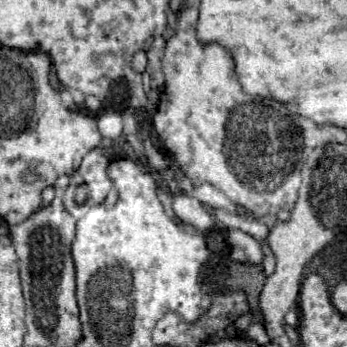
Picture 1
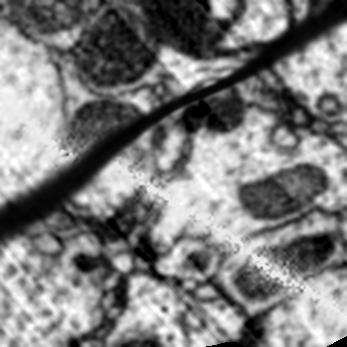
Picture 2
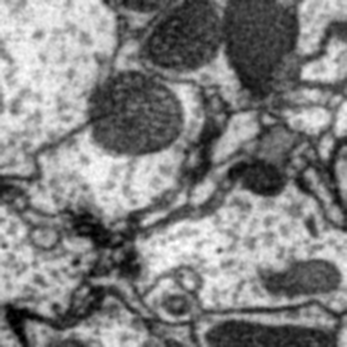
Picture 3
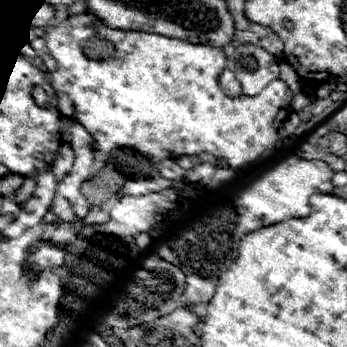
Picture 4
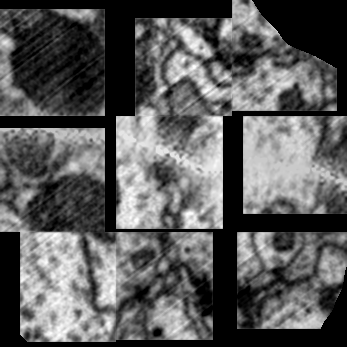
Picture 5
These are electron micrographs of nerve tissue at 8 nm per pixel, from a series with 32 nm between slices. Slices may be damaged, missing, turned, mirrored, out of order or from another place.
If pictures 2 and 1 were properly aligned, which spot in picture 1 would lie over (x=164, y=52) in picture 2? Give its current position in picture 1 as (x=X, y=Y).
(x=324, y=231)

